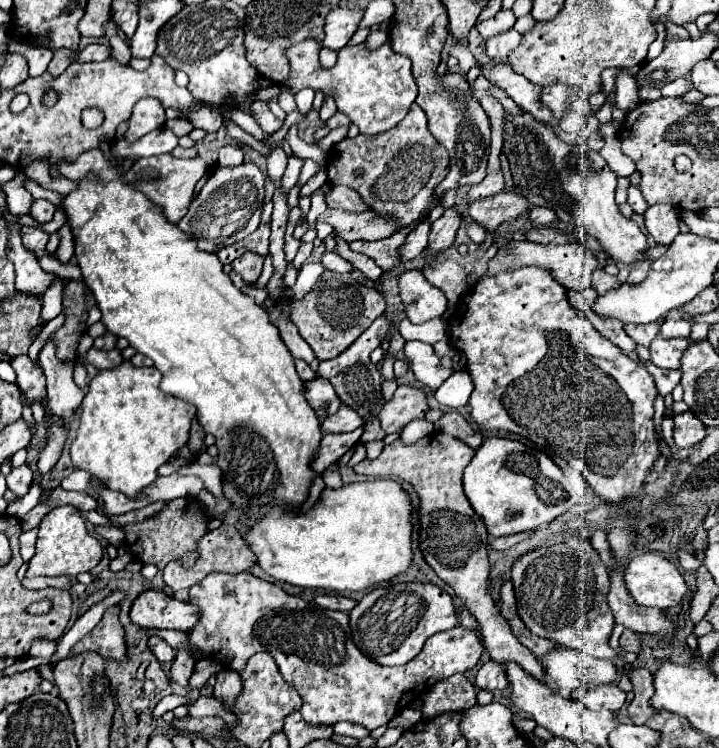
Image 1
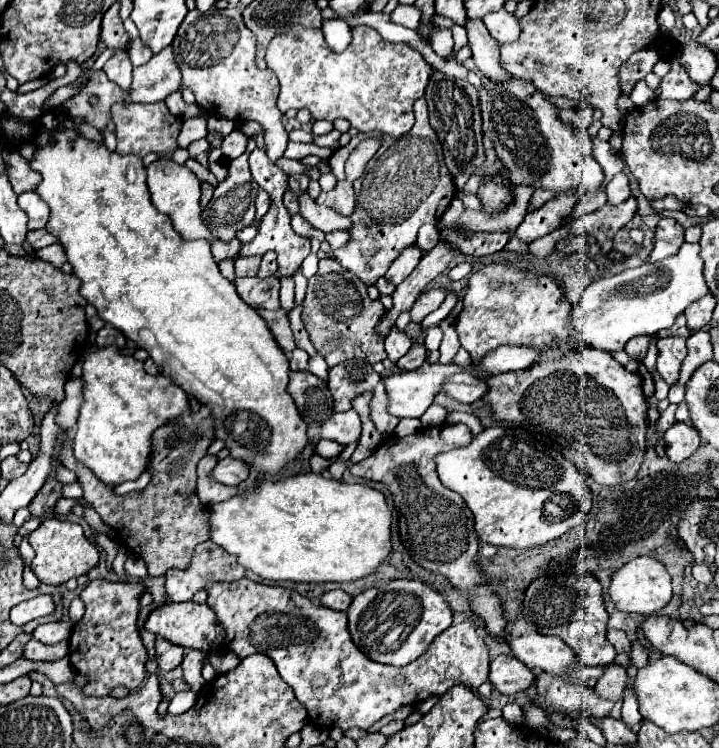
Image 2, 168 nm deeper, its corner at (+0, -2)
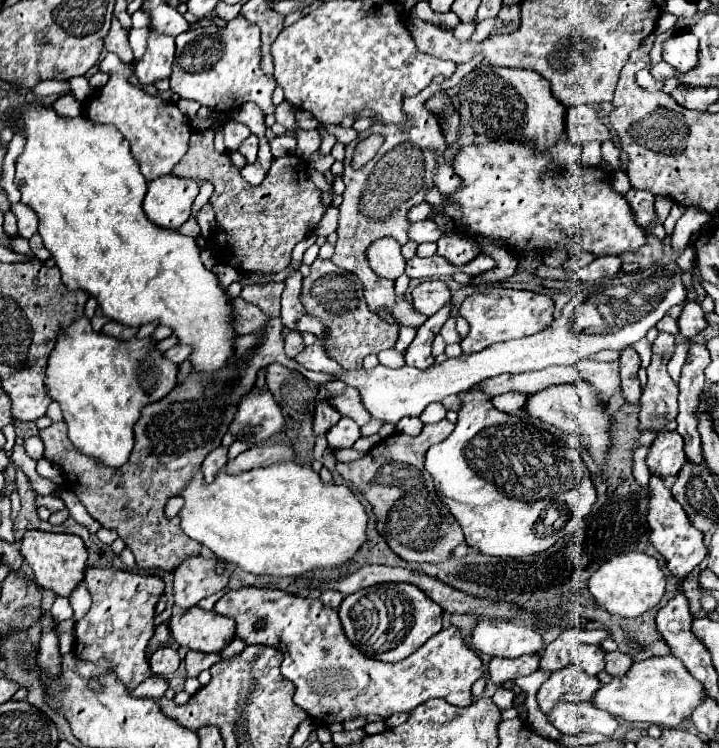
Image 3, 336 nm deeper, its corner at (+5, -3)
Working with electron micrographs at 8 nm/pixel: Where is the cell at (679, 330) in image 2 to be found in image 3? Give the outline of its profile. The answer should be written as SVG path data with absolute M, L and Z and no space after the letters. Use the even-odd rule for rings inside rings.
M673 306L659 322L657 322L657 330L659 332L667 332L667 334L677 334L677 318L681 314L681 306Z

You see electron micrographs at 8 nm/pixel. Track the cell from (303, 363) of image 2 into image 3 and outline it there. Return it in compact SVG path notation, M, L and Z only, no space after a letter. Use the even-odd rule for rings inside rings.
M291 330L291 332L285 336L285 354L287 354L289 358L293 358L293 356L297 356L303 348L305 348L305 344L303 344L301 334L295 332L295 330Z

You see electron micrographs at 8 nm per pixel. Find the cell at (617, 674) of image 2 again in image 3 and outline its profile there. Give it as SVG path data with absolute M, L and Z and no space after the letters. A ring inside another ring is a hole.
M615 650L615 652L607 652L605 662L607 662L605 670L607 670L611 676L623 676L623 674L629 670L629 666L633 664L633 656Z

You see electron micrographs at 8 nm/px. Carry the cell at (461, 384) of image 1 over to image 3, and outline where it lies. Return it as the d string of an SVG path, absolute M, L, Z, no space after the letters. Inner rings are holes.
M509 392L497 395L492 398L491 402L495 408L505 414L513 414L525 408L529 394L521 394L521 392Z

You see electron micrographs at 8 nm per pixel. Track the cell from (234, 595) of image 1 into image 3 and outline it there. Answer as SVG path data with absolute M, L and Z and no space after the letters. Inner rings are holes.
M239 588L227 592L213 608L221 616L229 616L237 622L237 636L243 638L247 644L265 644L265 646L279 646L285 654L285 660L281 664L281 674L291 680L297 688L295 692L295 704L301 706L317 724L333 724L333 722L345 722L355 716L383 716L389 718L395 712L411 712L419 704L431 700L431 698L443 698L453 706L469 706L473 702L471 686L475 680L483 676L483 662L479 656L467 648L463 638L459 636L459 630L455 626L449 626L441 630L439 634L431 636L429 642L425 642L417 652L413 652L409 658L401 662L381 662L367 658L361 654L353 644L349 644L337 610L323 606L321 600L313 598L301 598L287 594L283 590L275 588Z

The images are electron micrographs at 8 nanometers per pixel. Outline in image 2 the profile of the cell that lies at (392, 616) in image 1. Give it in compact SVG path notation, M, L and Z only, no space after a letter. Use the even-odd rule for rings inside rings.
M394 579L388 583L380 583L376 587L366 589L360 595L356 595L352 605L348 607L348 629L350 629L352 641L368 659L384 663L384 665L402 667L402 665L408 665L410 661L418 659L430 647L434 637L438 637L450 625L452 625L450 605L436 589L432 589L430 585L426 585L420 579Z

